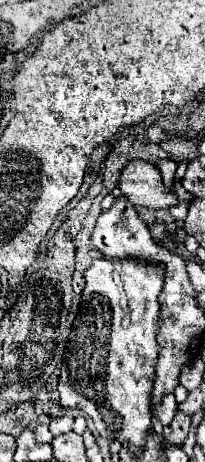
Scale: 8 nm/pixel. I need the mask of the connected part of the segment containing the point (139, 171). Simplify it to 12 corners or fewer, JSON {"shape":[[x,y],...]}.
{"shape":[[142,159],[122,167],[118,187],[132,205],[178,203],[160,171]]}

